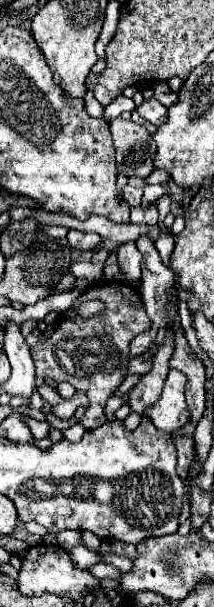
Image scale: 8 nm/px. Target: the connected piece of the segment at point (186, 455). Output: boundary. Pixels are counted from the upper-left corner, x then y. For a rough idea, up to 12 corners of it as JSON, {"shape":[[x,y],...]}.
{"shape":[[172,436],[178,450],[178,476],[188,478],[194,458],[194,440]]}

